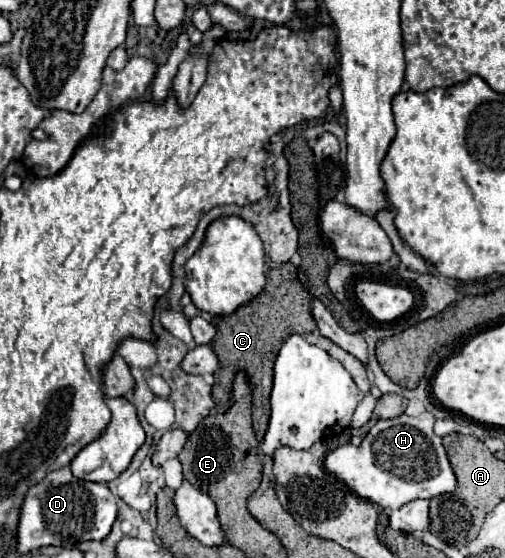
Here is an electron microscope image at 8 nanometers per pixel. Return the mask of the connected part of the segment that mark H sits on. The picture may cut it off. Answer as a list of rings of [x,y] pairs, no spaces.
[[[421,413],[419,417],[399,415],[395,419],[381,419],[373,425],[373,429],[365,435],[363,445],[343,445],[335,451],[327,453],[325,467],[333,475],[337,475],[341,481],[347,483],[349,489],[353,489],[359,497],[383,507],[383,509],[399,509],[401,505],[413,501],[413,499],[433,499],[443,493],[453,493],[457,489],[457,477],[449,465],[447,451],[441,443],[441,437],[433,433],[435,417],[431,413]]]

